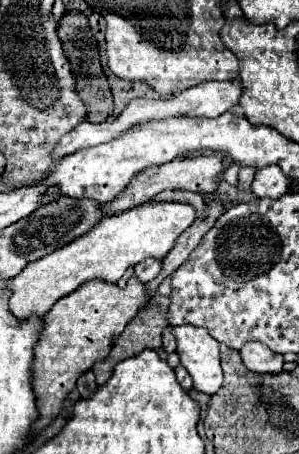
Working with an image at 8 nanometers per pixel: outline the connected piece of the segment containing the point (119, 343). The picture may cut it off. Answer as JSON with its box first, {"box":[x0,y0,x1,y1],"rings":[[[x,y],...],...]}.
{"box":[93,294,169,386],"rings":[[[155,294],[151,304],[143,312],[139,312],[135,320],[127,324],[127,328],[115,340],[109,356],[93,366],[99,386],[103,386],[111,378],[117,362],[131,358],[145,348],[151,350],[161,348],[161,330],[169,324],[165,318],[167,308],[169,308],[169,298]]]}

